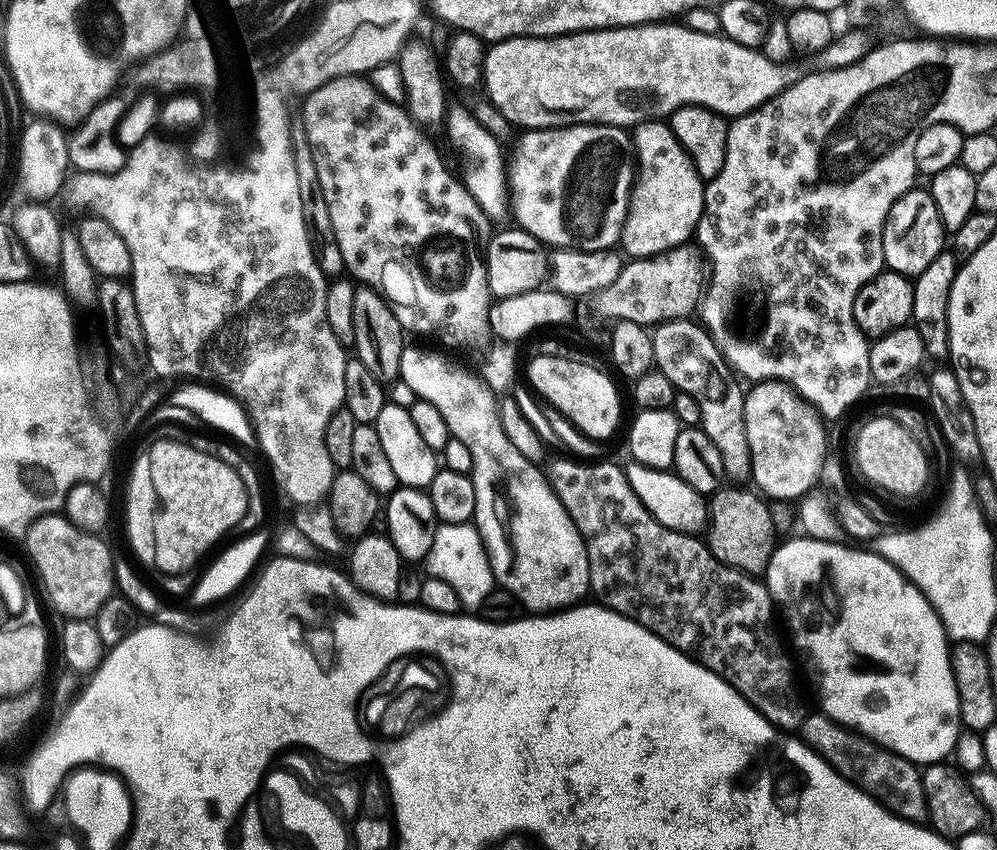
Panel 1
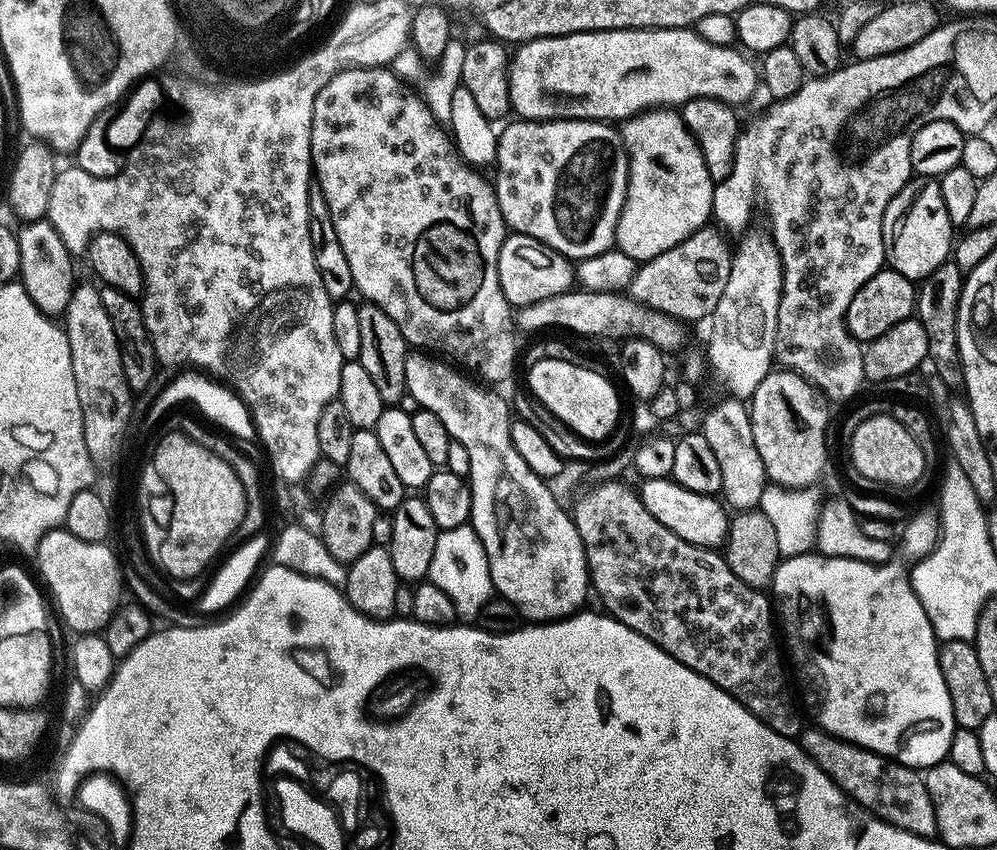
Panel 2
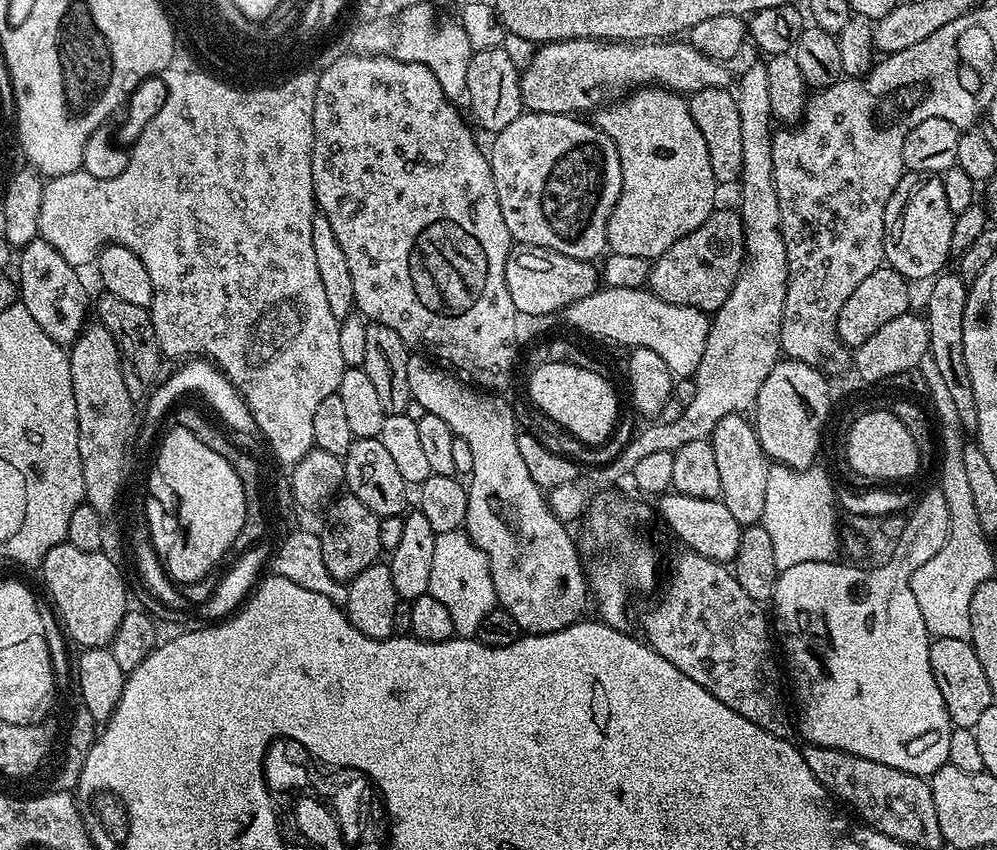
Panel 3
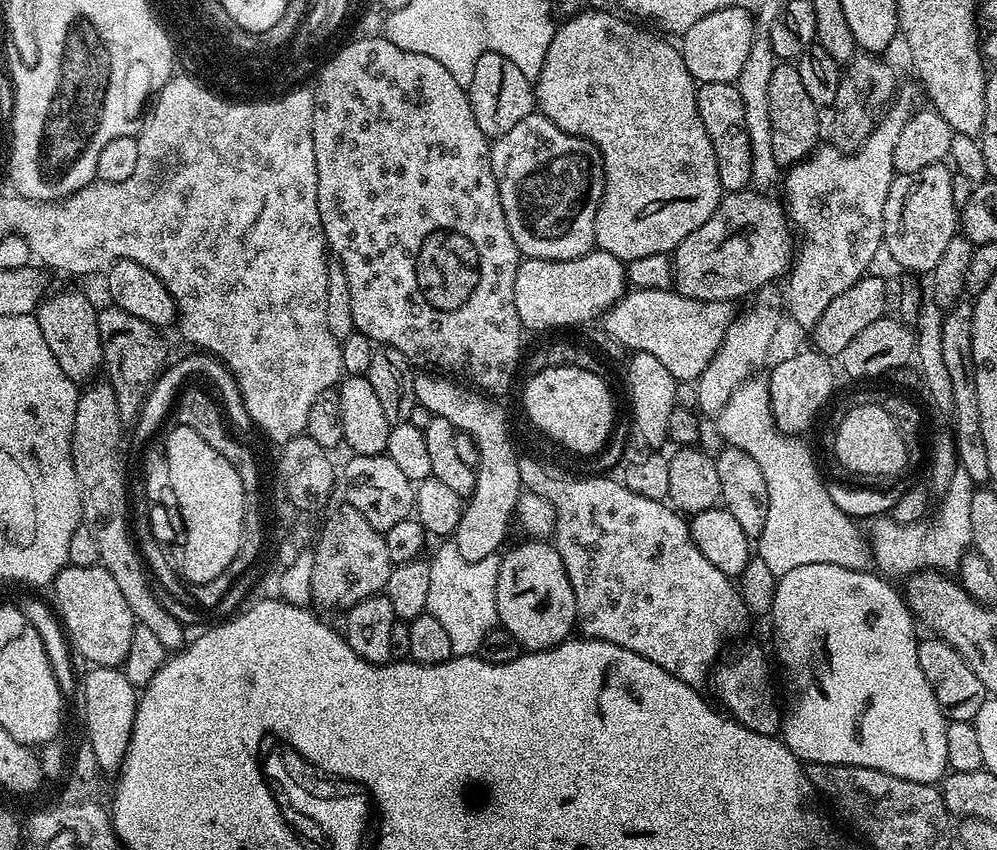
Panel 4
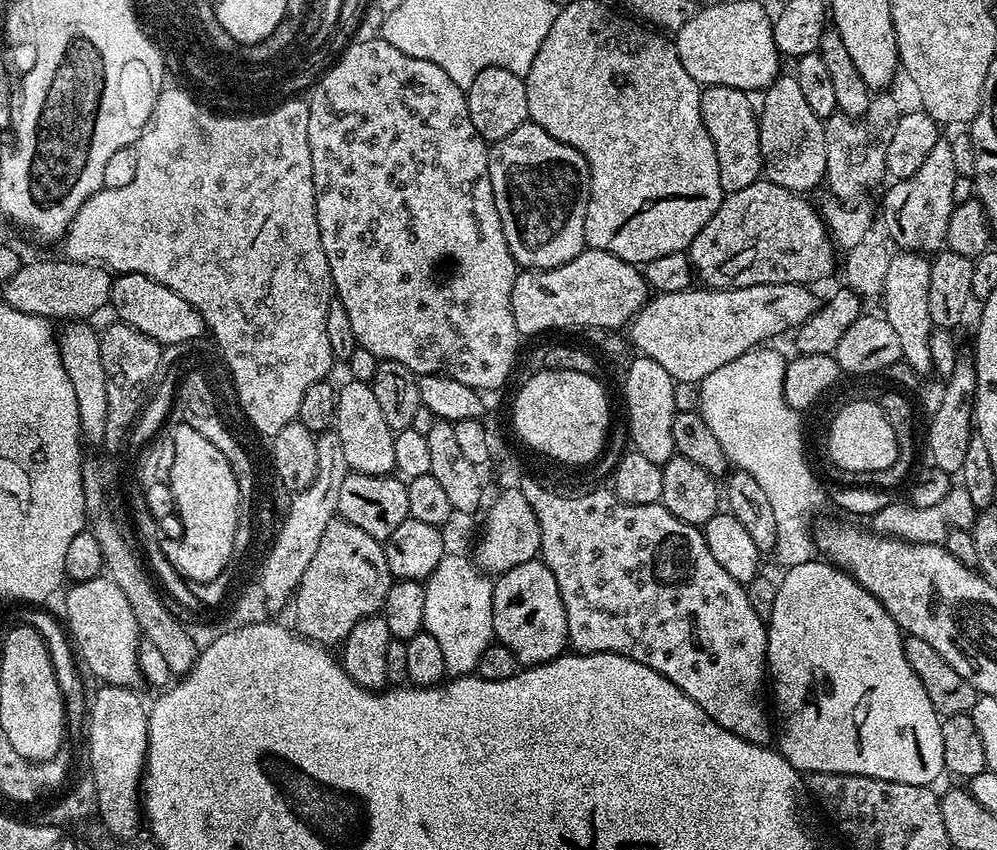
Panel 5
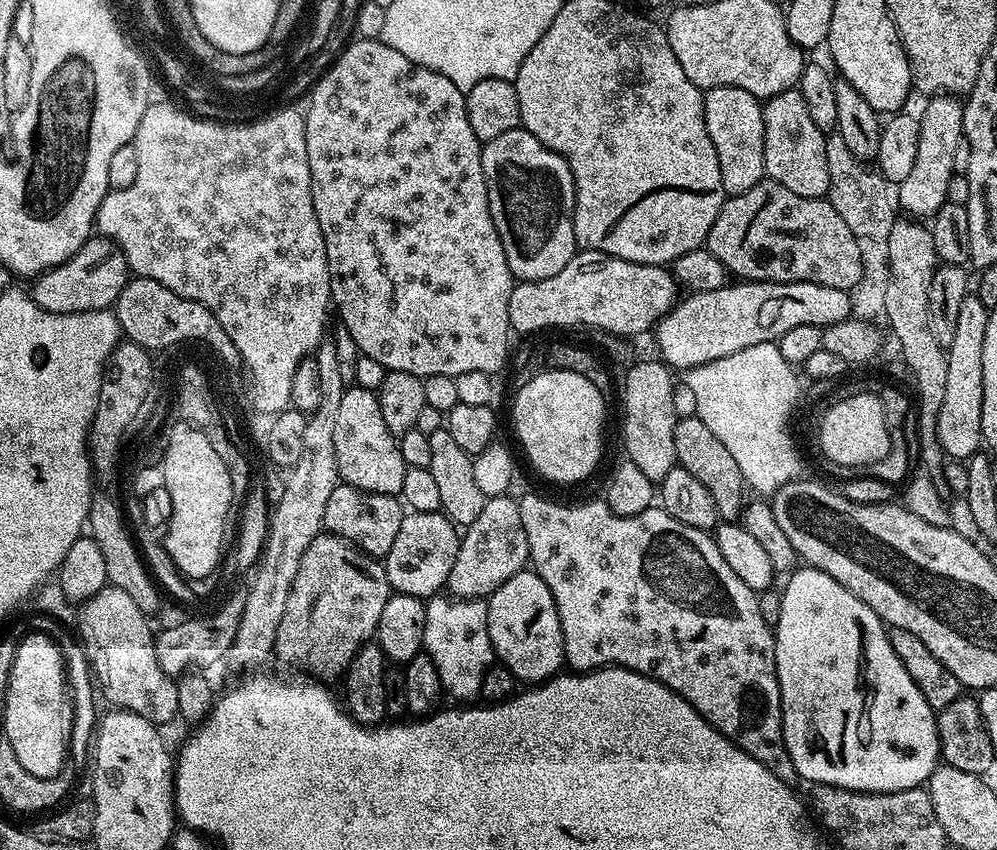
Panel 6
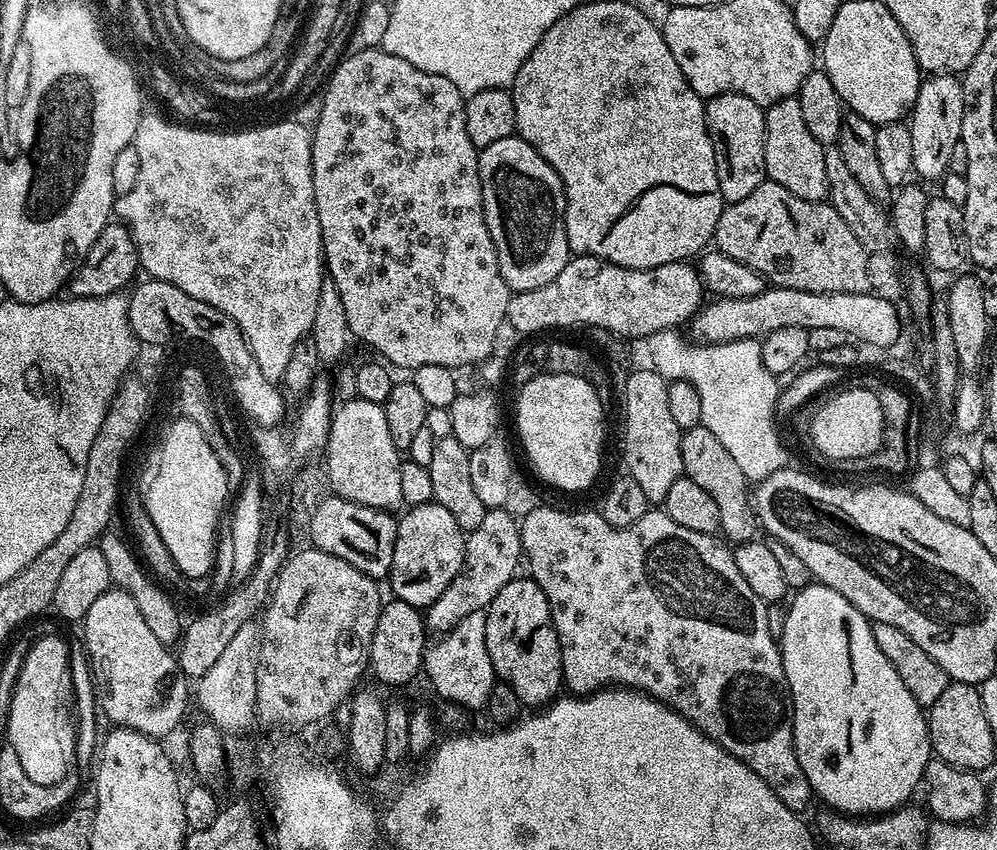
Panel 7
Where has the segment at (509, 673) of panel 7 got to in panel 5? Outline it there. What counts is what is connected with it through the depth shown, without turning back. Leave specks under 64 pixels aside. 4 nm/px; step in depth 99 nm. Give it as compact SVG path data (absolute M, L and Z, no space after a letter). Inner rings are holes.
M539 558L522 562L521 565L514 566L508 572L504 572L498 576L498 579L492 586L492 634L499 643L505 644L507 648L516 655L517 661L524 666L535 666L537 664L545 664L558 656L565 655L568 643L568 627L566 626L566 610L562 606L562 594L558 590L558 582L554 582L554 574L544 565L543 560Z

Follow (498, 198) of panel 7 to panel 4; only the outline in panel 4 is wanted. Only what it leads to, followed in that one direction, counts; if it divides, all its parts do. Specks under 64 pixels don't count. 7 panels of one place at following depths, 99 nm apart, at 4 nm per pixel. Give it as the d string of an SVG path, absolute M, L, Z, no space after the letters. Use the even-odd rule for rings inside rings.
M539 114L522 118L522 122L518 122L518 126L506 130L506 134L495 137L491 141L490 147L492 149L492 173L498 182L502 210L506 214L506 226L510 226L510 234L514 238L516 249L525 257L533 260L569 260L570 258L578 258L579 256L586 255L587 252L593 251L596 243L594 218L596 217L596 211L604 193L604 163L600 157L600 151L594 147L590 147L588 141L582 139L580 136L566 134L558 126L554 126L554 122L550 122L550 118Z

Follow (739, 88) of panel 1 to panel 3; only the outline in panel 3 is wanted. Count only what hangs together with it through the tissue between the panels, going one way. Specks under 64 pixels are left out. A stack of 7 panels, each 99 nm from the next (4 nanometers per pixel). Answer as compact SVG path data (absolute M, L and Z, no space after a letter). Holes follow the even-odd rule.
M554 40L551 44L541 44L533 51L532 59L523 65L520 73L520 89L524 107L529 112L588 114L584 112L591 113L597 106L605 103L604 96L616 98L627 90L635 90L641 86L659 86L681 94L691 94L703 88L729 87L727 63L711 60L709 56L699 52L691 42L676 43L680 42Z

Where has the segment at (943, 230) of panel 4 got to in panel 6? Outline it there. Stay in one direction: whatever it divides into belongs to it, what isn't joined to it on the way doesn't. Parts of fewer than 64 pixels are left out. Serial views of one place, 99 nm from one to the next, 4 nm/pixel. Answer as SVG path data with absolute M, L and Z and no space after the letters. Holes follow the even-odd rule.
M936 94L929 100L932 101L925 106L924 113L918 116L918 158L914 158L909 176L898 185L899 207L904 207L912 218L931 218L947 201L946 186L954 175L954 154L958 151L958 142L964 139L963 103L952 94Z

